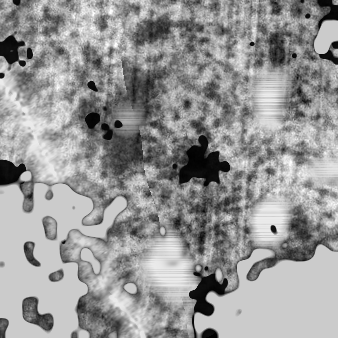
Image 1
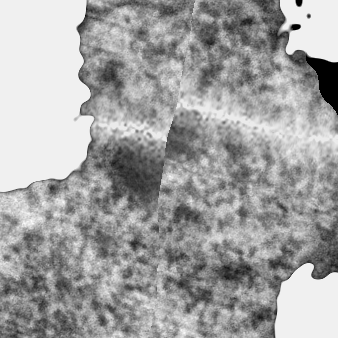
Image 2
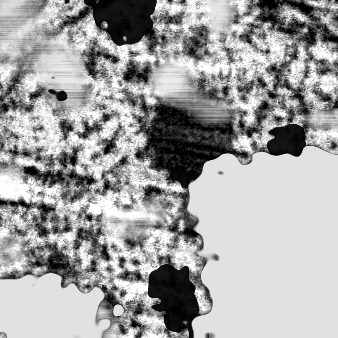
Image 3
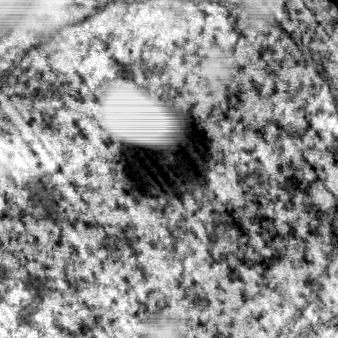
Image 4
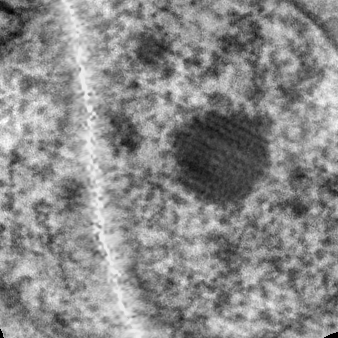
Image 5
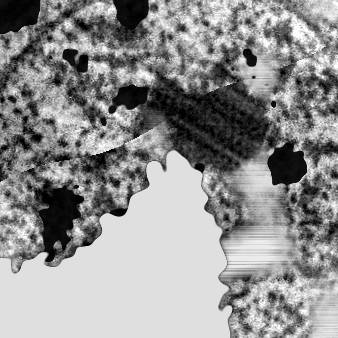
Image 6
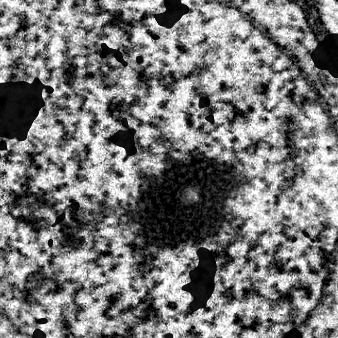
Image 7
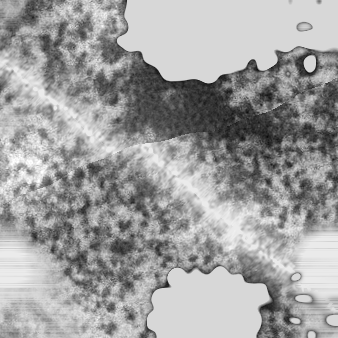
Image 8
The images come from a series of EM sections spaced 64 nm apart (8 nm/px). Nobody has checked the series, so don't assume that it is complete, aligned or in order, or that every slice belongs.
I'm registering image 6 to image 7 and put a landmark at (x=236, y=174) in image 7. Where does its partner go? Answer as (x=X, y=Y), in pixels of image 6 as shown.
(x=159, y=86)

